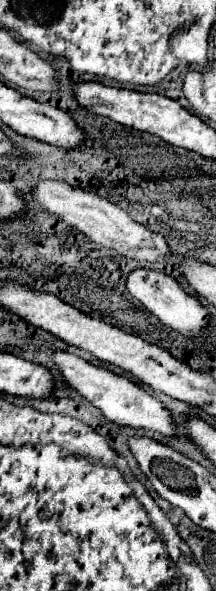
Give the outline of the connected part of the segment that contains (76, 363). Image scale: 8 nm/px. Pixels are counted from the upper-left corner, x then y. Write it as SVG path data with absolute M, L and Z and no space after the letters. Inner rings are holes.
M54 350L52 352L56 370L62 372L64 382L76 390L82 398L86 398L92 406L96 406L98 410L102 410L102 414L120 426L134 426L134 428L146 428L146 430L156 430L162 436L174 436L176 434L176 426L172 424L170 418L170 410L162 406L162 402L158 402L154 396L150 396L148 392L144 392L140 386L136 386L134 382L130 382L124 376L118 376L114 372L108 372L104 368L98 368L94 364L90 364L84 358L78 358L76 354L70 352L62 352L62 350Z

